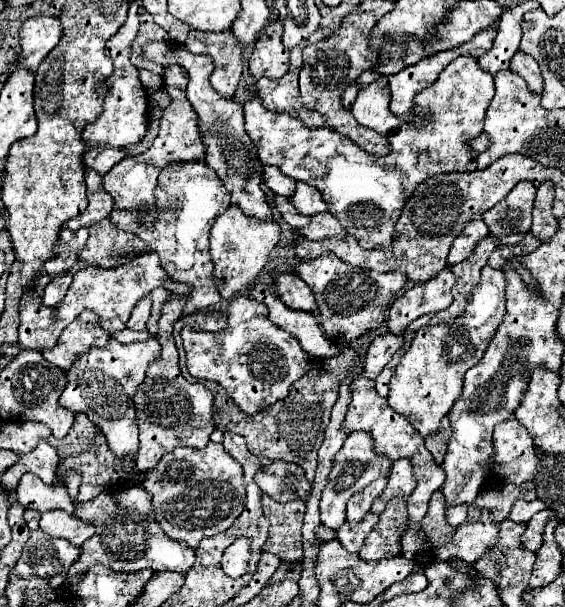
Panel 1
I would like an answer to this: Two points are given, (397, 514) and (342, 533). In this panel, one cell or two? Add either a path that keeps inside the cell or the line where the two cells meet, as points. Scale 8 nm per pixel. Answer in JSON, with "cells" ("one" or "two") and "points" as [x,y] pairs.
{"cells":"two","points":[[358,553],[363,547],[369,532],[379,523],[379,515]]}

